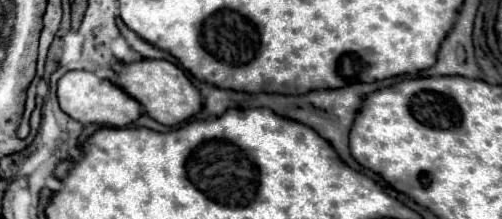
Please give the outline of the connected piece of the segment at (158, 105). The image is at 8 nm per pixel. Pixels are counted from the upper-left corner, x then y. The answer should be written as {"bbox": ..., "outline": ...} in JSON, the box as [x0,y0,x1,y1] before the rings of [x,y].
{"bbox":[114,59,202,127],"outline":[[[140,59],[124,63],[124,67],[116,73],[114,83],[132,99],[136,99],[152,119],[166,127],[180,125],[202,107],[202,97],[198,89],[190,83],[190,79],[184,75],[184,71],[178,65],[164,59]]]}

